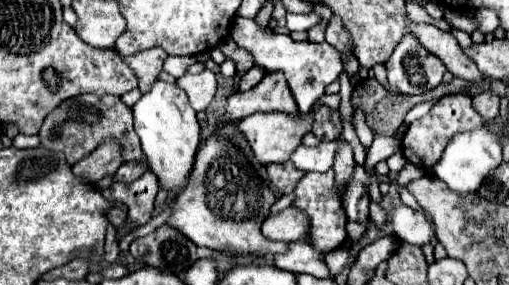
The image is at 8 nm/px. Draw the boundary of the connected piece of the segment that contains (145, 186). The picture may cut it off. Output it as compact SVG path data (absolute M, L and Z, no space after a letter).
M150 170L136 182L124 184L116 180L110 186L112 200L128 206L128 228L138 228L150 220L156 194L158 194L158 178Z

